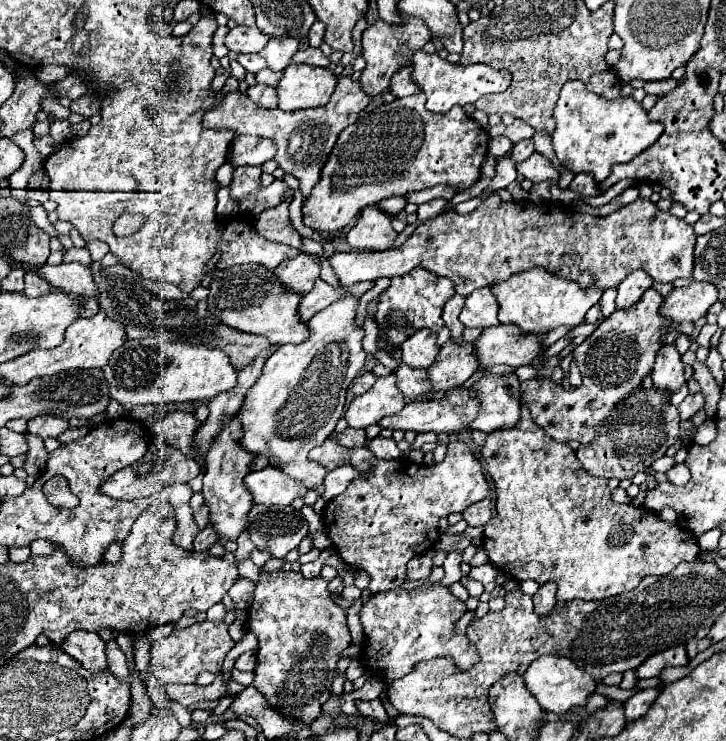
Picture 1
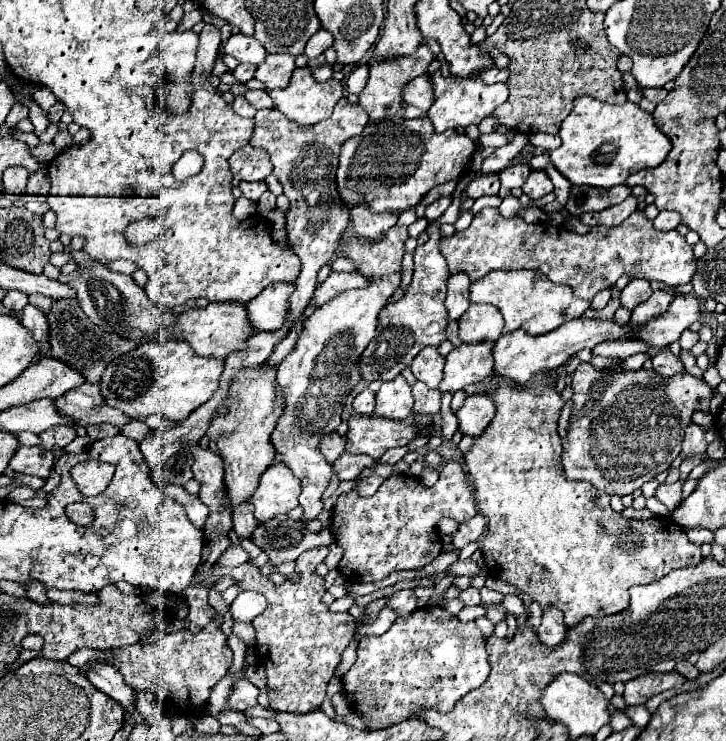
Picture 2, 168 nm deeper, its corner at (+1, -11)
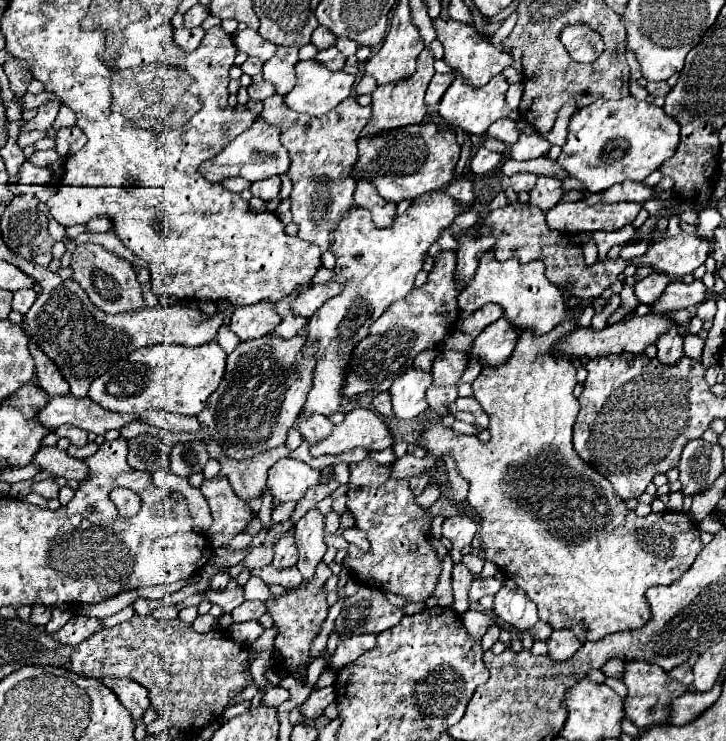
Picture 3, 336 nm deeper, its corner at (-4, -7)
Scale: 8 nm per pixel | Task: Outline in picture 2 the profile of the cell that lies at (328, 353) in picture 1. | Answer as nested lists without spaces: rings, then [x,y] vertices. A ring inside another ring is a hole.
[[[392,226],[376,242],[358,236],[346,240],[340,248],[340,254],[352,260],[356,270],[366,276],[370,284],[364,290],[340,292],[316,308],[316,312],[310,314],[306,322],[302,322],[302,332],[298,334],[294,350],[278,366],[278,386],[286,388],[286,412],[278,420],[278,426],[272,434],[272,444],[284,456],[284,464],[288,464],[294,476],[302,480],[302,524],[318,518],[324,508],[322,494],[332,478],[332,466],[318,452],[318,444],[322,436],[334,432],[340,426],[344,394],[350,394],[350,390],[360,382],[358,356],[376,334],[376,318],[380,308],[386,306],[402,282],[400,264],[404,258],[406,238],[408,226]]]

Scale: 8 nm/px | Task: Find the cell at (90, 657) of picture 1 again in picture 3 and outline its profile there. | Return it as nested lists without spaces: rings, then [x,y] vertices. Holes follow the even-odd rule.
[[[107,678],[107,680],[101,680],[105,686],[109,686],[117,698],[123,702],[123,706],[131,712],[133,716],[133,722],[137,724],[145,710],[149,708],[149,698],[147,698],[147,690],[143,686],[139,686],[135,680],[131,678]]]

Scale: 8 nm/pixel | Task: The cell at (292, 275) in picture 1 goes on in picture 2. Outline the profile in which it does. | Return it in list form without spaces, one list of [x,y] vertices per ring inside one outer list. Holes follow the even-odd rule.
[[[270,284],[258,300],[252,300],[246,306],[248,322],[252,324],[254,332],[270,332],[282,326],[286,318],[286,298],[294,290],[294,284]]]

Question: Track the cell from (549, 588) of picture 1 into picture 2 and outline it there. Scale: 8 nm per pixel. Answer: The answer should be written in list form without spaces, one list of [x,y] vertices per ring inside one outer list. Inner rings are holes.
[[[548,608],[542,614],[542,624],[538,628],[538,640],[548,646],[548,648],[556,648],[558,644],[562,644],[566,638],[566,626],[562,620],[562,612],[558,612],[558,608]]]

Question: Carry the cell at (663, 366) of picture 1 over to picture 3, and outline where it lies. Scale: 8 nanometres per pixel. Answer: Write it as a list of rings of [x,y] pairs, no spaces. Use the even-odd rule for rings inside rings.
[[[677,328],[667,330],[657,340],[657,358],[661,364],[675,364],[683,358],[683,338]]]

